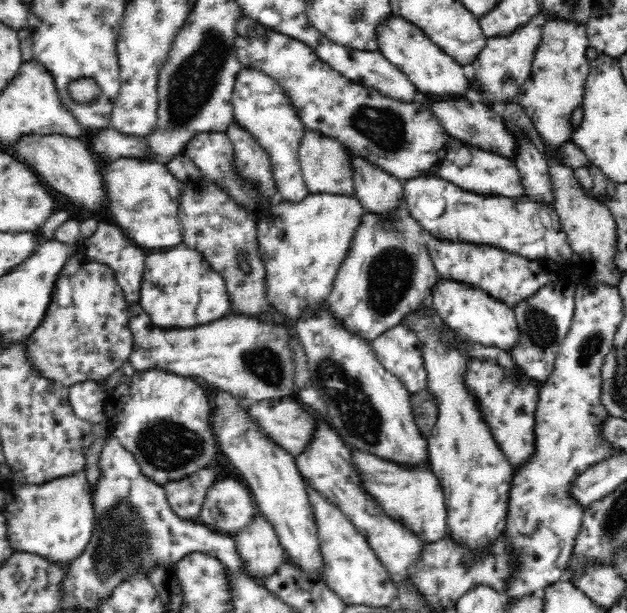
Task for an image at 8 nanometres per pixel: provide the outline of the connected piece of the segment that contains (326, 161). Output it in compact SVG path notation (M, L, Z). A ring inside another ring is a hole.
M306 130L299 148L299 161L304 182L309 188L309 194L355 196L351 155L333 138L324 136L320 131Z

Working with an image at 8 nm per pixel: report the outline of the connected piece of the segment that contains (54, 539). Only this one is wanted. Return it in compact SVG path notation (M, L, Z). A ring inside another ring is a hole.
M85 471L75 472L60 479L49 481L46 484L20 485L19 490L6 494L6 520L9 540L15 551L38 555L52 563L68 564L78 558L92 536L94 530L95 516L90 496L91 485L86 480Z

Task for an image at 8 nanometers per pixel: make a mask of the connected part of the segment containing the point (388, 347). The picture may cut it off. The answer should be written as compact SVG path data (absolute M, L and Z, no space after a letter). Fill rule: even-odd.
M396 325L394 328L388 329L372 341L371 348L380 365L387 372L396 376L411 394L428 389L428 371L426 371L426 363L424 363L424 350L417 334L410 328L406 329L402 325Z

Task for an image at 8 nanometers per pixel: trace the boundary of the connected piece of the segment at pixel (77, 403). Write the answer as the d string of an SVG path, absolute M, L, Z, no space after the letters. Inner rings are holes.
M87 381L69 388L69 401L76 417L88 421L92 426L103 422L106 424L106 399L100 382Z

